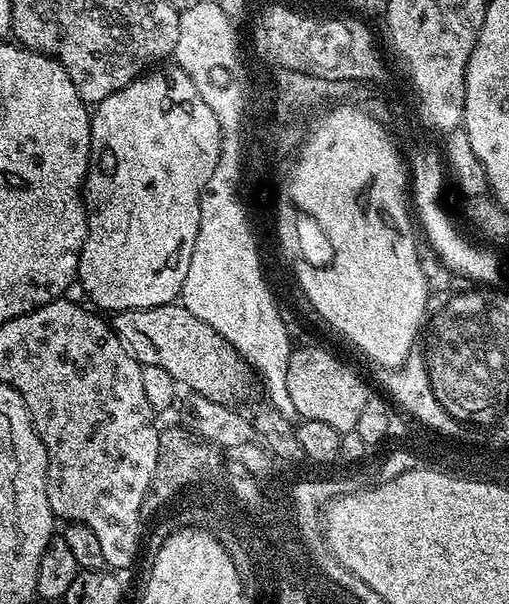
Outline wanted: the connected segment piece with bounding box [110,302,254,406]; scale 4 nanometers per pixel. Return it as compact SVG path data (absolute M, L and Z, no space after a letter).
M179 302L118 312L111 317L110 323L126 350L139 364L162 366L162 370L170 373L170 378L177 380L183 387L185 384L189 393L204 396L210 402L232 406L236 404L235 400L244 400L252 392L253 367L233 344L226 342L226 338L214 330L214 326L202 322L202 318L194 318L194 314L190 314L190 310L186 310Z

